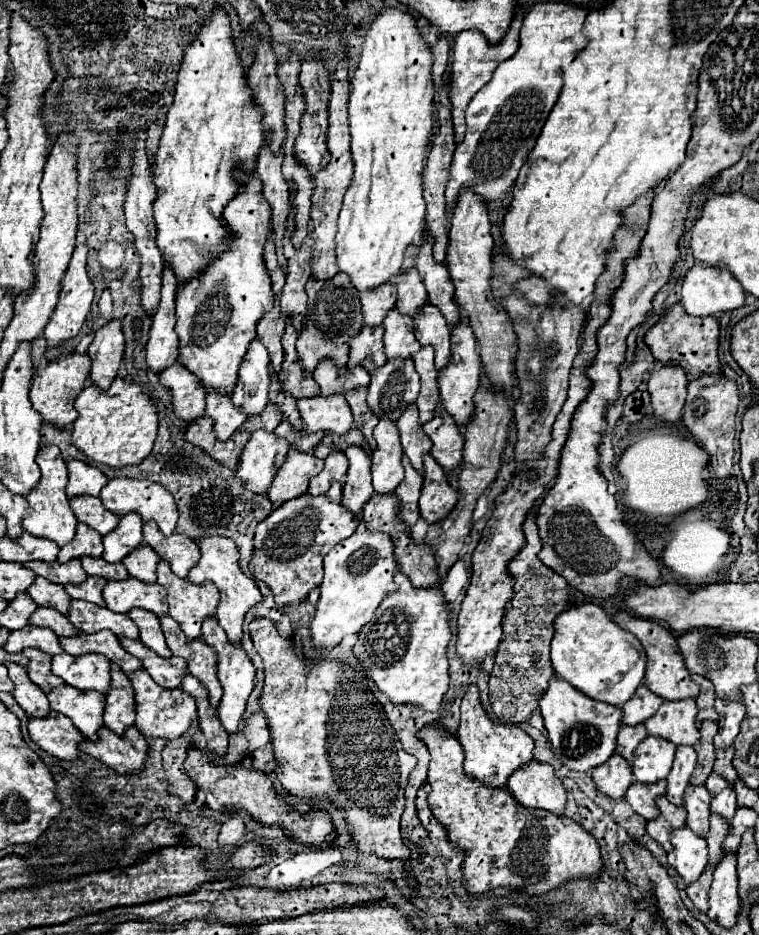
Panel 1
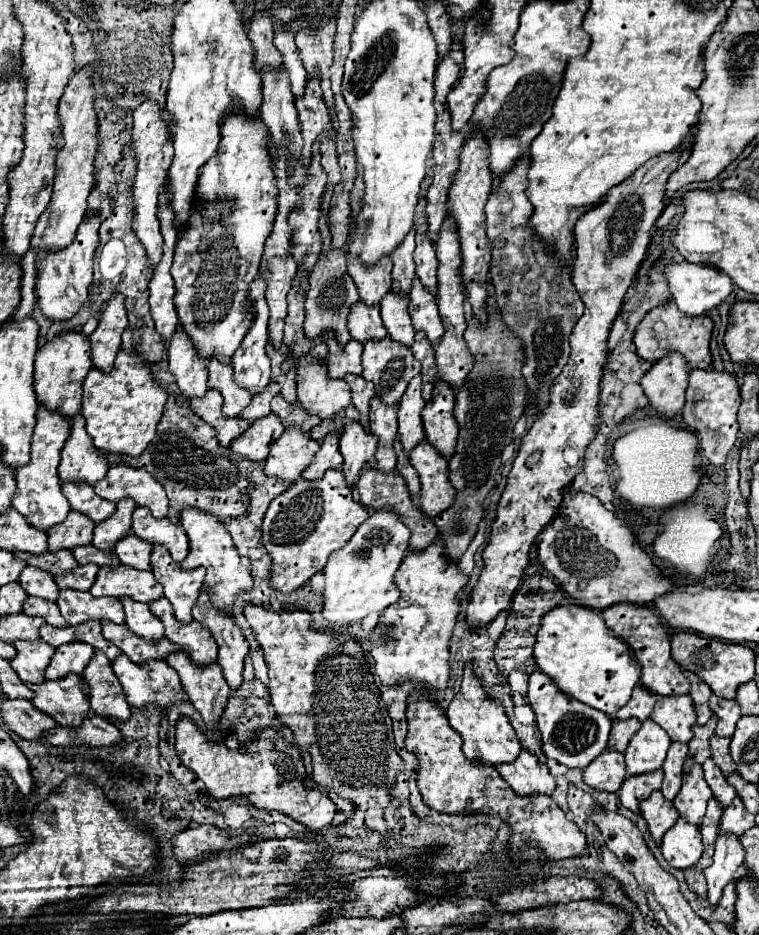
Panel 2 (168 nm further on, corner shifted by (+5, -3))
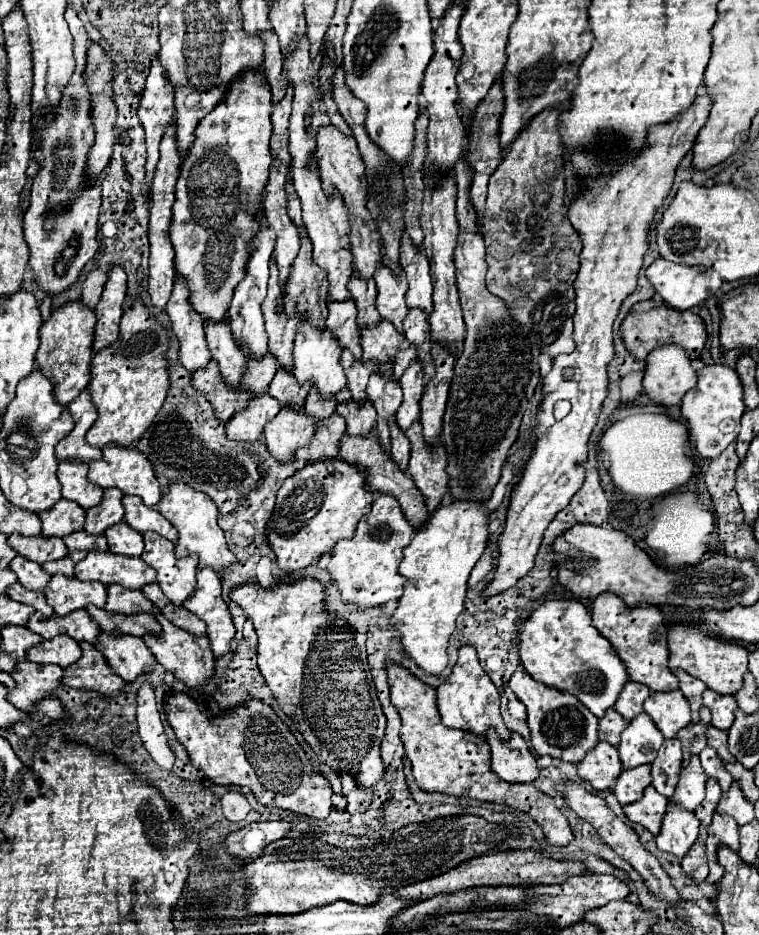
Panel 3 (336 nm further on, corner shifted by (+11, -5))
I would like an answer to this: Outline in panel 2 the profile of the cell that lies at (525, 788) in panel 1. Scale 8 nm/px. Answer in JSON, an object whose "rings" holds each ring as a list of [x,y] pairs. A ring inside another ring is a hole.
{"rings":[[[522,749],[520,755],[512,763],[502,763],[496,769],[512,787],[512,791],[522,797],[532,793],[552,795],[556,787],[554,777],[550,775],[546,763],[538,761],[538,757],[526,749]]]}

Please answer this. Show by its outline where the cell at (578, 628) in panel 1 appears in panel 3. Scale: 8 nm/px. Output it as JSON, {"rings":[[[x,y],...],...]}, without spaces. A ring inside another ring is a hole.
{"rings":[[[574,599],[544,601],[520,629],[520,661],[540,683],[572,693],[598,719],[616,703],[628,673],[606,637],[594,629],[588,609]]]}

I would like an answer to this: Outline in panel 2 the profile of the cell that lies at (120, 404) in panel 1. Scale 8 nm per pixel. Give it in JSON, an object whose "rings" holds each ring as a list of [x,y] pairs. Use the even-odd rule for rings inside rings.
{"rings":[[[120,349],[110,373],[92,369],[84,381],[82,415],[94,445],[104,453],[138,457],[156,433],[168,393],[152,379],[152,365],[136,351]]]}

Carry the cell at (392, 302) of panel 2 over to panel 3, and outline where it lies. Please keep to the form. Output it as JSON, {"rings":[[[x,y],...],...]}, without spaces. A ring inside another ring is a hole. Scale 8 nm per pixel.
{"rings":[[[380,265],[374,281],[376,281],[376,289],[378,289],[376,309],[378,309],[380,317],[390,321],[398,329],[398,333],[404,333],[402,321],[408,315],[408,307],[404,301],[408,281],[406,281],[404,273],[400,271],[396,277],[392,277],[392,271],[386,265]]]}

